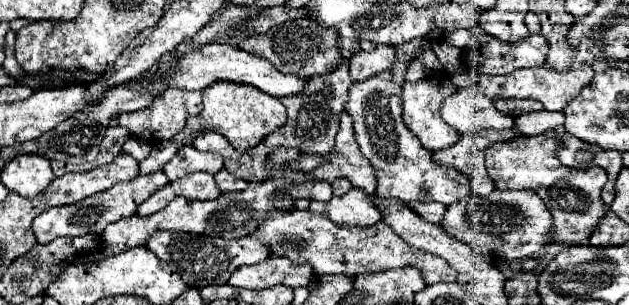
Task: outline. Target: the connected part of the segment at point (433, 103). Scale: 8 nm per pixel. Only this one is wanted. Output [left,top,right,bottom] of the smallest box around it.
[403,73,461,151]

